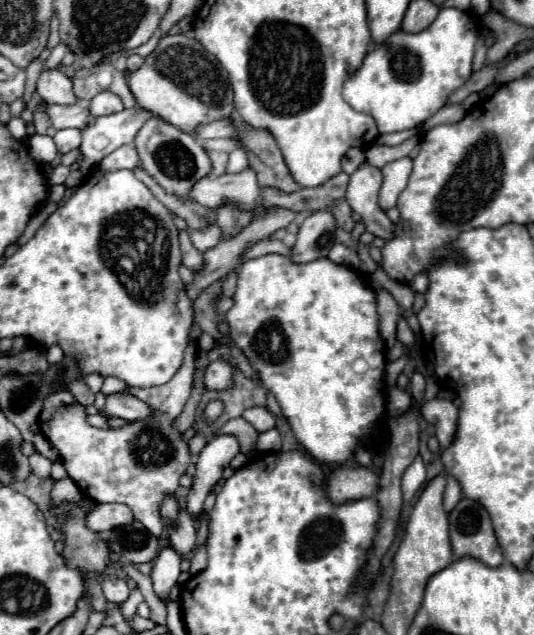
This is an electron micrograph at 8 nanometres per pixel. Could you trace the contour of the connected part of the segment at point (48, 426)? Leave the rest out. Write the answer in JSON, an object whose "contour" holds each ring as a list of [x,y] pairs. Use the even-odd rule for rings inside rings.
{"contour":[[[188,341],[186,353],[184,353],[184,363],[182,367],[176,371],[176,375],[160,385],[160,387],[132,387],[132,395],[142,399],[144,403],[148,403],[148,407],[152,409],[152,415],[148,419],[140,419],[140,421],[132,421],[126,427],[106,427],[106,429],[98,429],[86,423],[86,413],[82,409],[80,403],[76,403],[76,399],[70,393],[54,393],[44,401],[42,413],[40,413],[40,429],[42,435],[46,439],[52,441],[52,445],[60,451],[62,459],[64,459],[64,469],[66,473],[76,481],[76,485],[80,487],[82,495],[96,501],[96,503],[124,503],[132,509],[134,517],[156,537],[160,537],[160,533],[164,531],[162,527],[162,517],[160,517],[160,501],[164,493],[174,493],[178,489],[178,479],[186,473],[188,465],[190,465],[190,445],[188,439],[184,439],[184,433],[180,433],[174,427],[174,419],[182,413],[190,391],[192,391],[192,379],[194,379],[194,359],[196,359],[196,341]]]}

